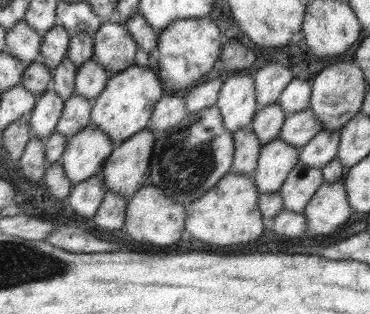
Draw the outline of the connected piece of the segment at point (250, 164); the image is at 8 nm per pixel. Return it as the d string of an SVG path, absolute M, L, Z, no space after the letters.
M246 126L233 132L233 141L235 152L231 170L252 178L263 146L260 139L250 126Z

